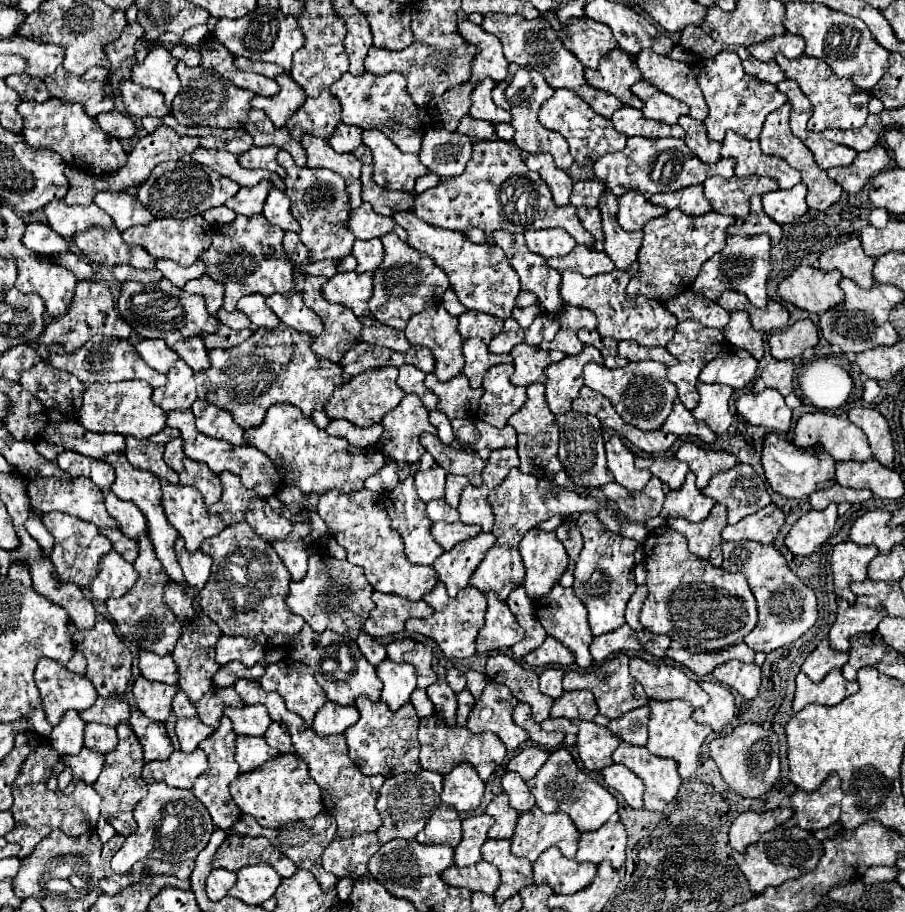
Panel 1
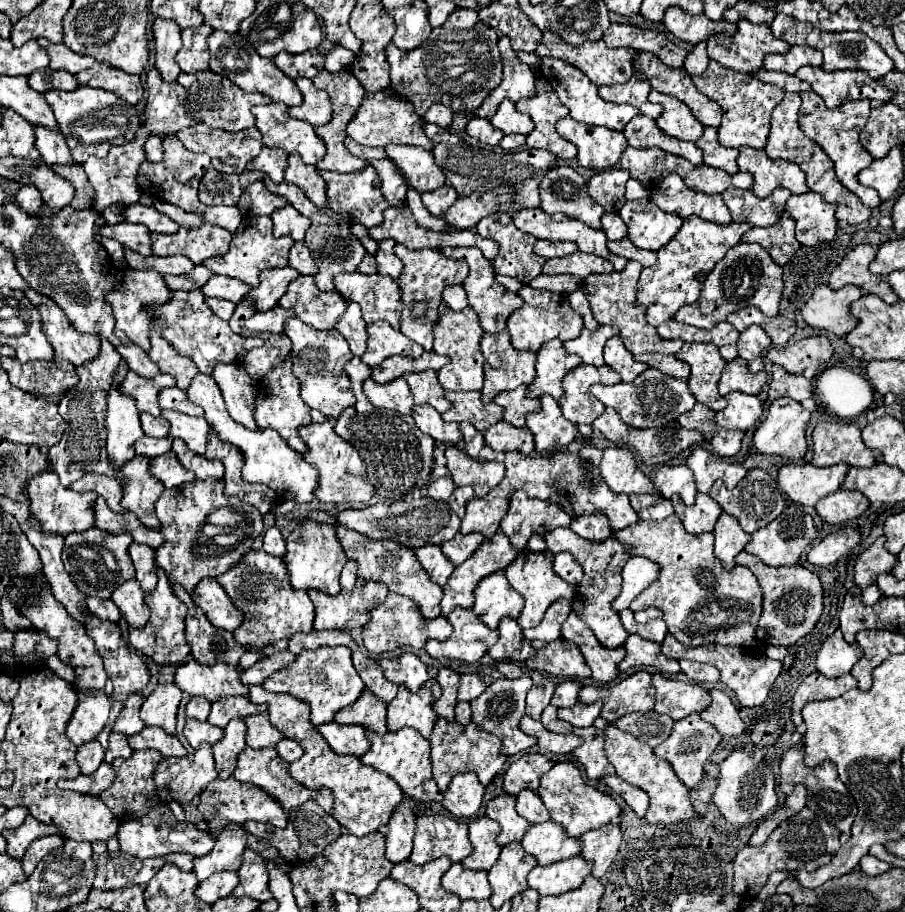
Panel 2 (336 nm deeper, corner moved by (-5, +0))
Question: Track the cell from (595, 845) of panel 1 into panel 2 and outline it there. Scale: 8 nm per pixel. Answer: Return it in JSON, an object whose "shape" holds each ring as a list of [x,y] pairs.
{"shape":[[[606,824],[596,830],[588,830],[580,836],[582,842],[582,858],[592,862],[592,876],[604,874],[618,854],[618,846],[622,840],[622,832],[616,824]]]}

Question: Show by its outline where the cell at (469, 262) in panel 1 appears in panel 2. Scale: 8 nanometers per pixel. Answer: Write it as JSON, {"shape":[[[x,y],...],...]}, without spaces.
{"shape":[[[470,246],[470,248],[444,248],[442,254],[448,256],[448,258],[456,258],[456,260],[466,260],[468,262],[470,272],[468,272],[468,278],[464,280],[464,290],[468,294],[468,306],[478,314],[480,326],[484,328],[484,332],[498,334],[500,330],[504,330],[508,316],[516,308],[522,306],[522,298],[516,292],[508,292],[504,286],[500,286],[496,282],[492,264],[482,256],[482,252],[478,248],[474,248],[474,246]]]}

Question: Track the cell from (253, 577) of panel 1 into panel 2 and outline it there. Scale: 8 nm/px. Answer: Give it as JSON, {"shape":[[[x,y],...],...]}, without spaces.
{"shape":[[[250,550],[240,564],[226,574],[218,576],[218,582],[232,598],[234,606],[244,612],[244,624],[234,632],[234,640],[244,648],[262,648],[282,638],[290,638],[296,632],[310,632],[314,624],[314,604],[308,592],[294,590],[290,586],[290,574],[286,564],[278,556],[270,556],[264,550]]]}

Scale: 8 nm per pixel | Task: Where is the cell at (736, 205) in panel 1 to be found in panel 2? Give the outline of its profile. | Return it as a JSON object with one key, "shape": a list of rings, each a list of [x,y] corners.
{"shape":[[[730,188],[722,194],[724,204],[728,206],[734,222],[750,222],[752,226],[774,226],[780,222],[784,204],[790,198],[790,190],[776,188],[772,196],[760,200],[752,190]]]}

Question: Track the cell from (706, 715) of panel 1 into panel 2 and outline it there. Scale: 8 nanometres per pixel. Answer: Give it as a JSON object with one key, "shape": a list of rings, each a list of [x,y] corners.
{"shape":[[[712,688],[710,690],[710,706],[700,714],[704,722],[710,722],[712,726],[718,728],[718,732],[724,738],[736,738],[744,732],[744,722],[738,716],[736,706],[732,704],[732,700],[728,698],[726,692]]]}

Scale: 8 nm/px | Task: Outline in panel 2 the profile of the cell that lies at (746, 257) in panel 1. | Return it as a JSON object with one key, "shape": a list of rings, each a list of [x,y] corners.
{"shape":[[[740,242],[738,246],[730,248],[728,254],[708,274],[698,302],[682,306],[674,318],[696,328],[712,328],[714,324],[724,322],[728,314],[744,306],[756,306],[766,316],[776,316],[782,298],[782,286],[782,268],[770,258],[770,254],[758,244]]]}

